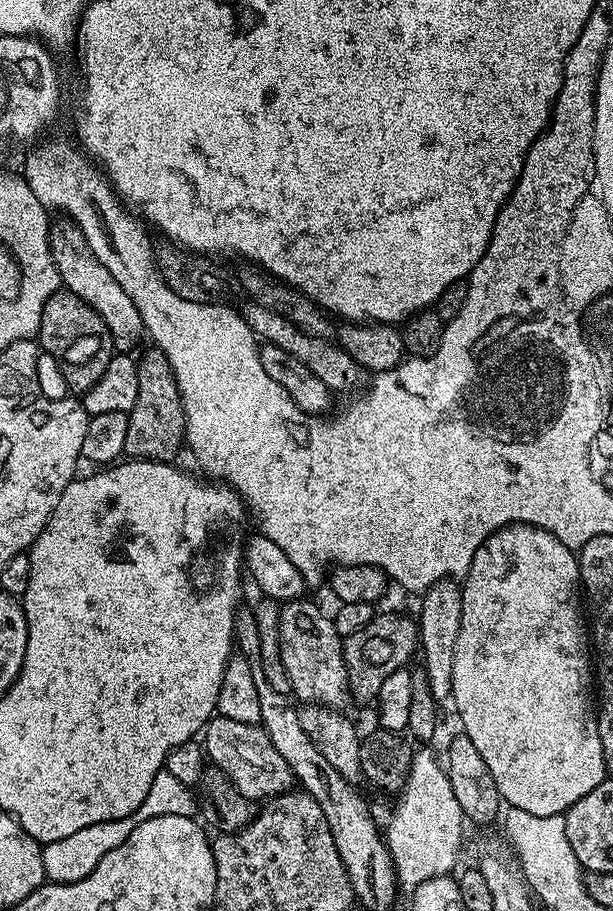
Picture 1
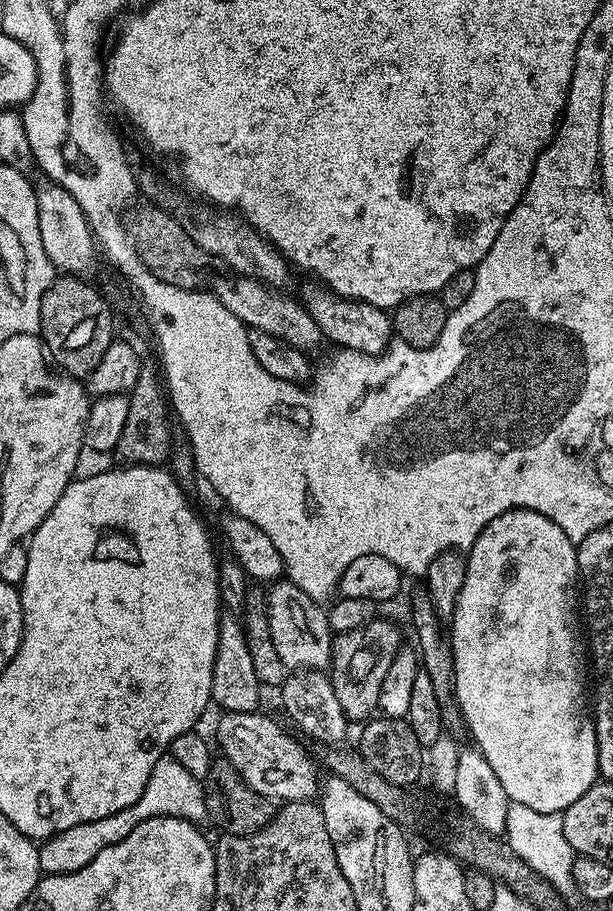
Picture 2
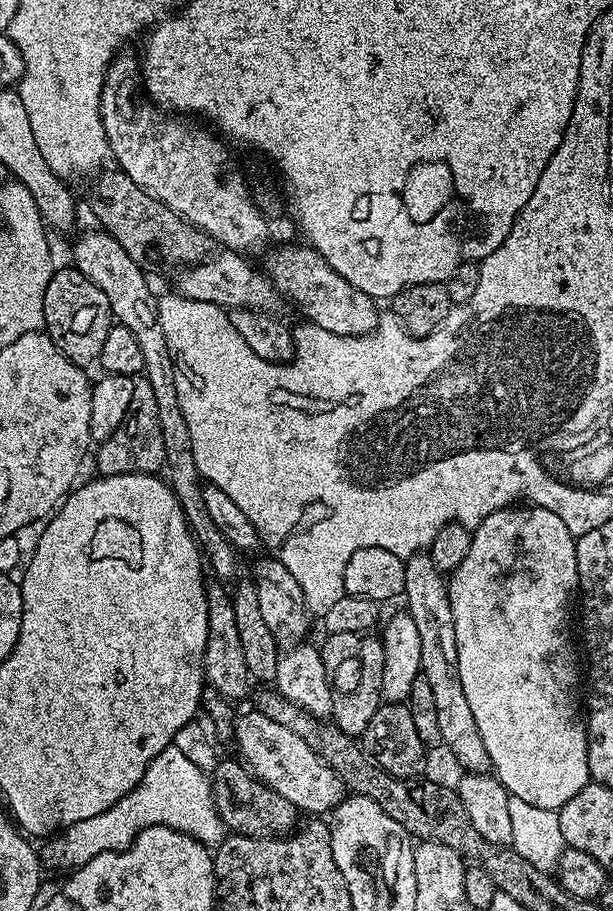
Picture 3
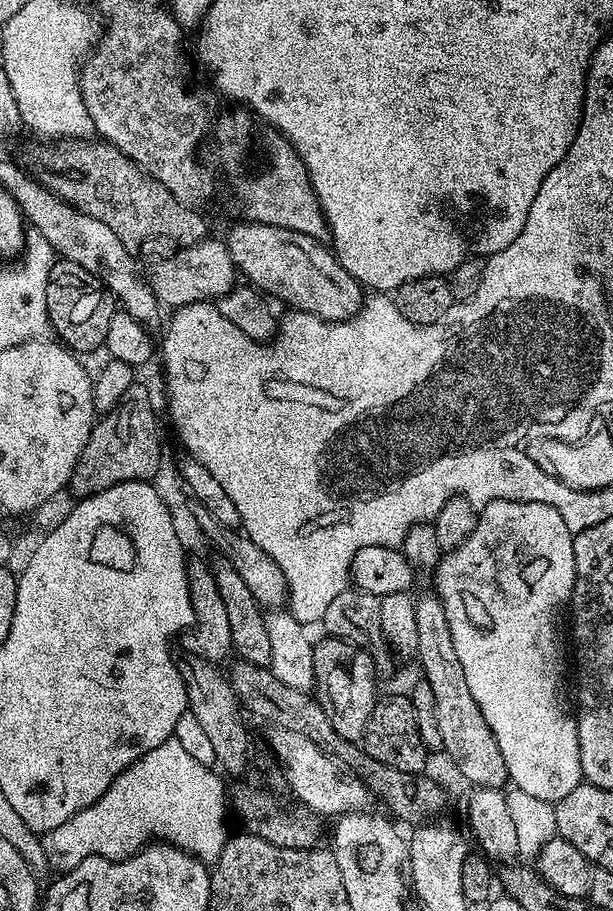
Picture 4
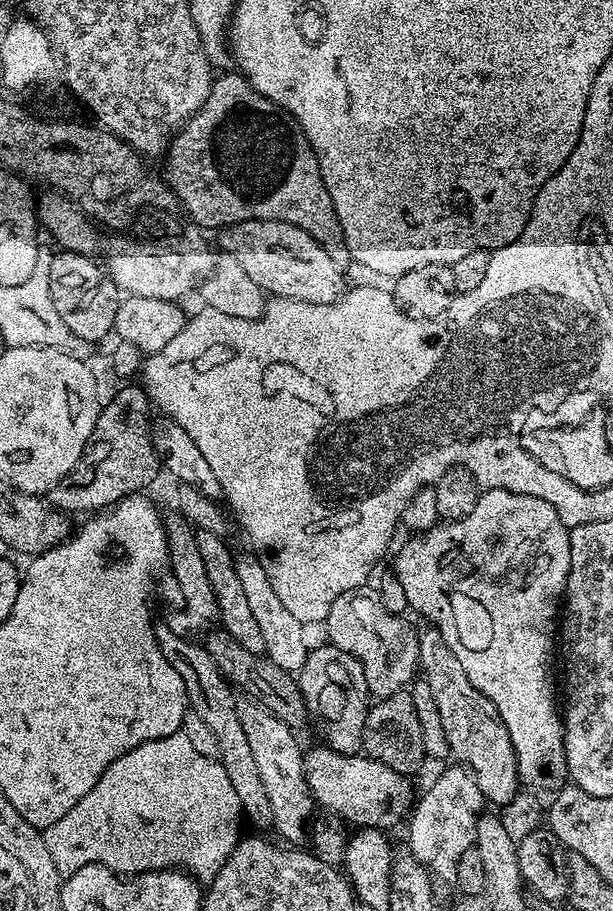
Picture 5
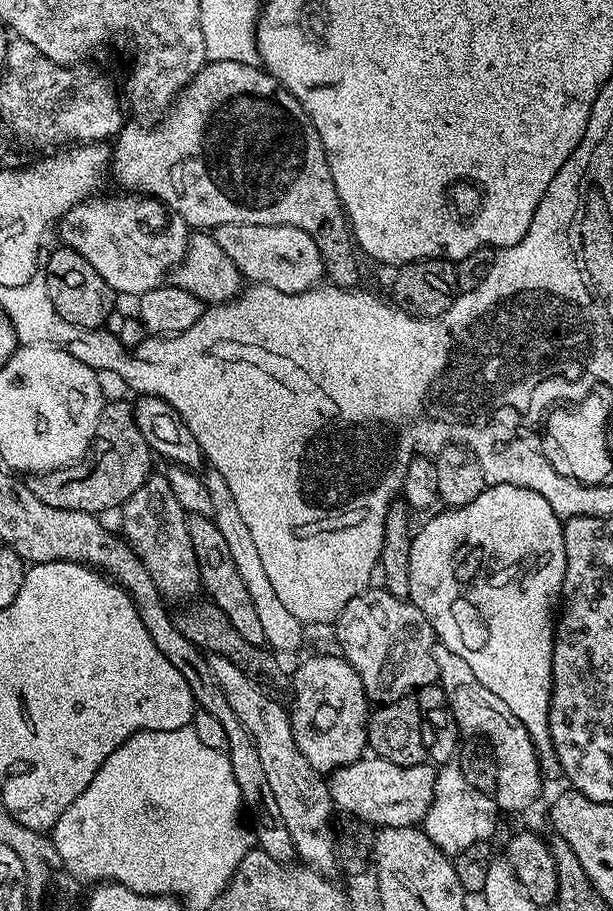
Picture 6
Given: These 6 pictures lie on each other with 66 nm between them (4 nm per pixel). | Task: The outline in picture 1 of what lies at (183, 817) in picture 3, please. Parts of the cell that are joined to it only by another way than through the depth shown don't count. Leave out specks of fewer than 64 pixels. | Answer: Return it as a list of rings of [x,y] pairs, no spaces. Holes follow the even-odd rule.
[[[162,770],[154,778],[150,785],[150,794],[146,794],[146,802],[138,806],[138,810],[132,816],[127,816],[121,820],[111,820],[102,822],[94,826],[86,826],[86,830],[78,830],[78,834],[70,834],[70,838],[62,838],[58,842],[50,842],[42,848],[42,866],[44,867],[45,877],[53,884],[69,884],[78,882],[114,850],[114,846],[122,846],[126,838],[136,829],[137,824],[146,822],[155,816],[162,814],[178,814],[179,816],[192,816],[197,811],[198,804],[194,799],[194,792],[191,787],[184,785],[174,778],[169,772]]]

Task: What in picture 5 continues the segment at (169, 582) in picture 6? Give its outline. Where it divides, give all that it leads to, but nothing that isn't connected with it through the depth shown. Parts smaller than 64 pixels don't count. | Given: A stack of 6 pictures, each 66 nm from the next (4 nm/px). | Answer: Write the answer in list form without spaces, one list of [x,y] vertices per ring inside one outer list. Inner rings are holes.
[[[169,511],[163,517],[166,538],[168,539],[167,567],[172,568],[172,576],[176,579],[176,592],[180,595],[180,612],[170,617],[174,634],[189,638],[200,638],[213,631],[214,625],[220,619],[218,602],[214,598],[214,590],[210,587],[210,578],[206,578],[206,565],[198,554],[196,532],[191,524],[179,512]]]

